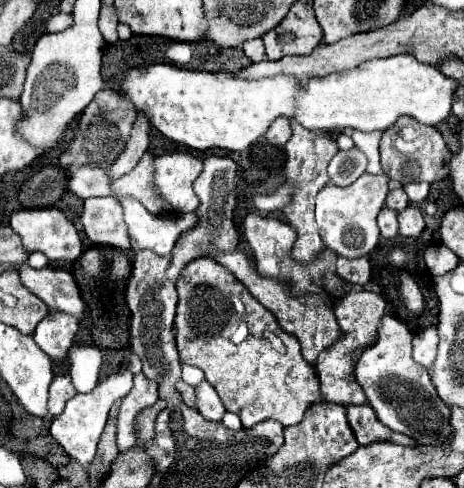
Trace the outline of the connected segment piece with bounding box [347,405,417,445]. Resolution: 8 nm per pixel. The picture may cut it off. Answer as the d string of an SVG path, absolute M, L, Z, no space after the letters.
M369 405L347 407L347 419L351 423L351 429L353 429L359 445L371 445L377 441L389 441L389 443L397 443L397 445L417 445L411 437L393 433L391 429L387 429L377 419L375 411Z

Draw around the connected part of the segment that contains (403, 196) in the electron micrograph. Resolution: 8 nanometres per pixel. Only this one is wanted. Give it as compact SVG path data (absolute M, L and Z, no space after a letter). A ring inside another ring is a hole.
M391 189L385 205L387 205L389 209L393 209L393 211L399 213L399 211L403 211L403 209L409 205L409 197L407 197L407 193L405 193L403 189Z

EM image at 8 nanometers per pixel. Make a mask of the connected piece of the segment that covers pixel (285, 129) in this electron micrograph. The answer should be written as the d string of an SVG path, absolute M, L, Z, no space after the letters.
M279 117L277 121L273 121L273 125L269 127L269 131L265 133L265 139L269 141L269 145L275 147L283 147L291 137L291 127L289 127L289 119Z

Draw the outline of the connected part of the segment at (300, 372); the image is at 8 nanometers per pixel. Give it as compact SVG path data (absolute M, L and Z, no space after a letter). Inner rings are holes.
M201 257L191 261L189 265L185 265L185 269L177 279L177 291L179 291L179 303L177 303L175 327L177 327L179 357L187 365L203 369L205 379L217 389L225 409L239 415L243 427L251 427L267 419L275 419L285 427L297 425L303 419L309 405L323 401L319 379L315 375L315 369L303 359L299 341L293 335L285 333L275 321L273 313L267 311L261 303L257 303L257 299L251 297L249 291L223 265L219 265L211 257ZM263 331L271 331L279 339L283 339L287 353L279 355L277 351L273 351L273 347L263 339Z

